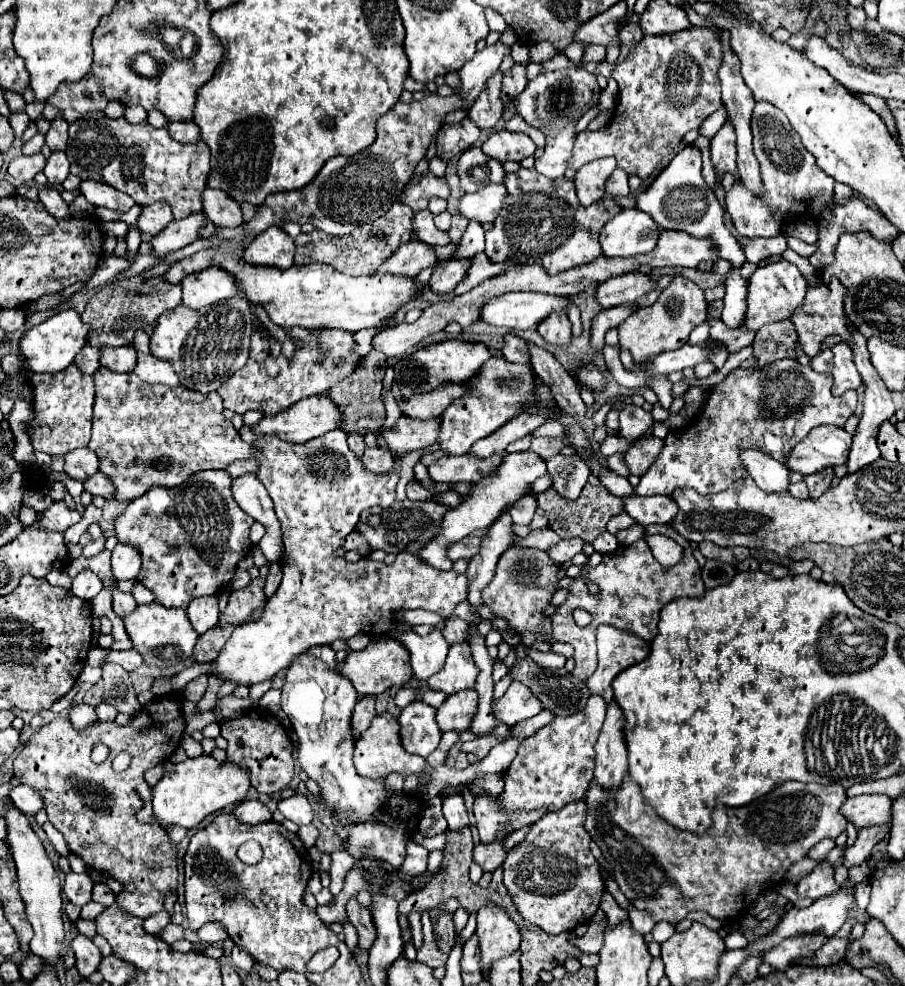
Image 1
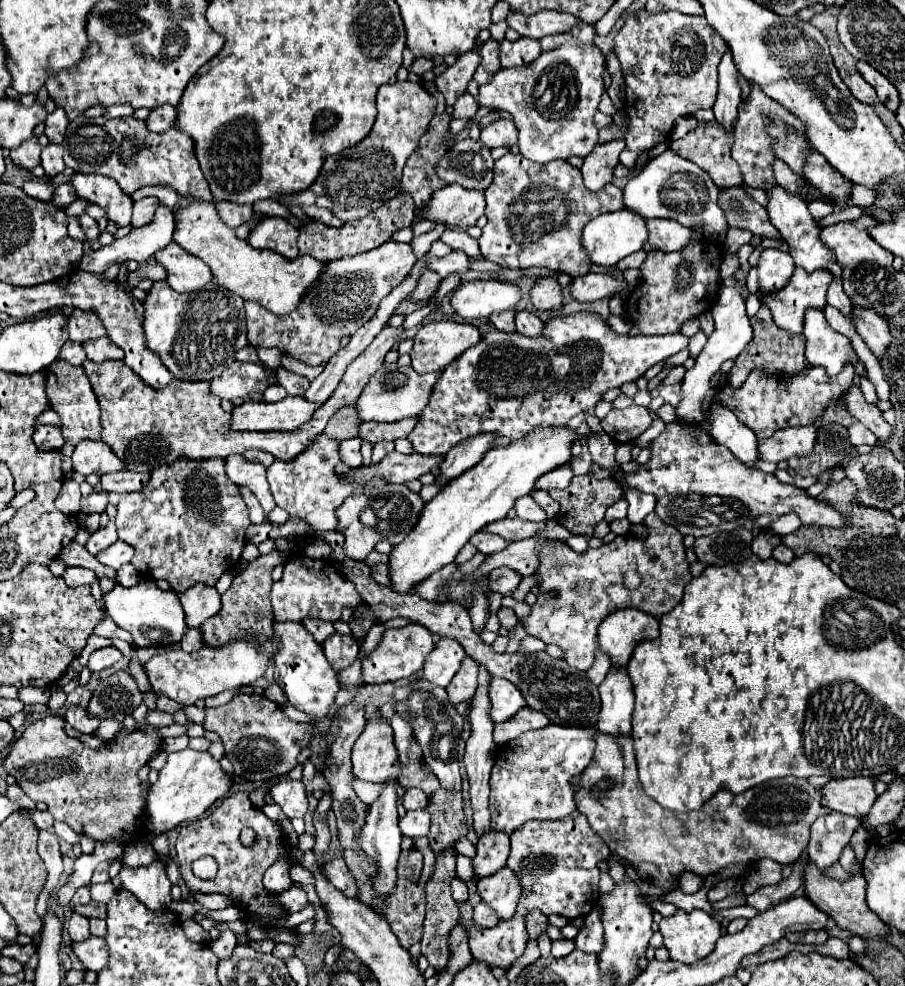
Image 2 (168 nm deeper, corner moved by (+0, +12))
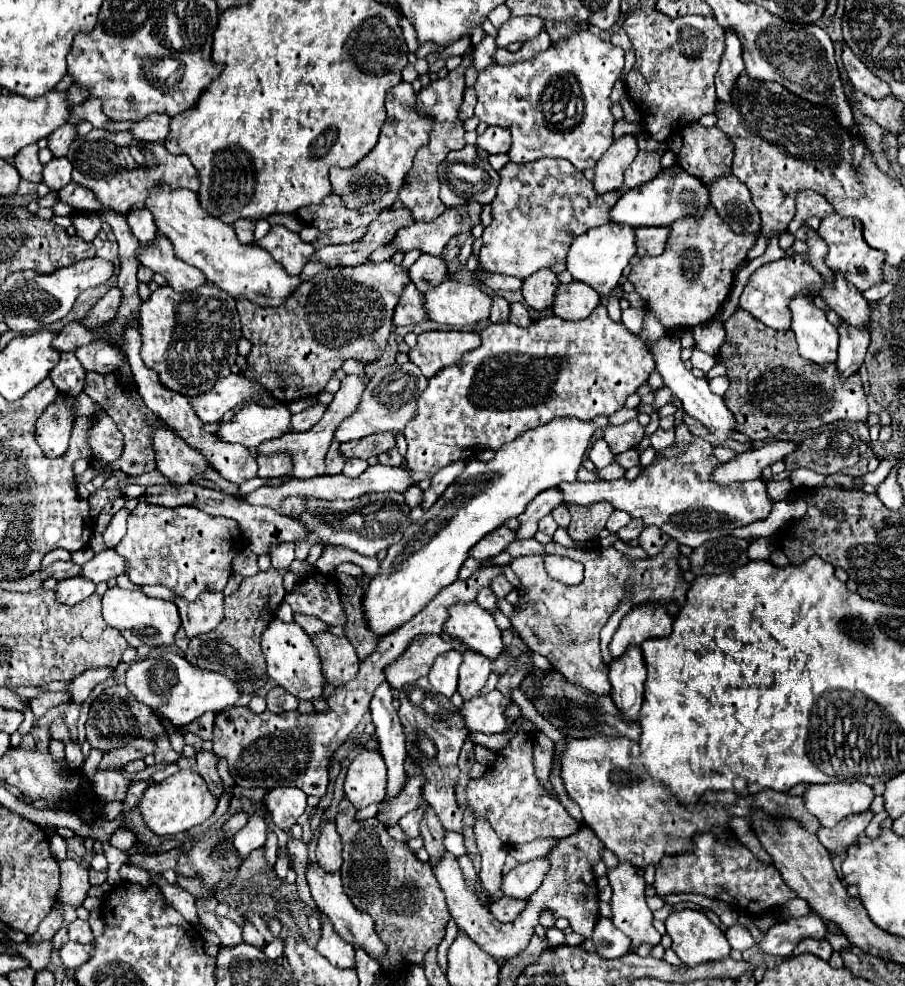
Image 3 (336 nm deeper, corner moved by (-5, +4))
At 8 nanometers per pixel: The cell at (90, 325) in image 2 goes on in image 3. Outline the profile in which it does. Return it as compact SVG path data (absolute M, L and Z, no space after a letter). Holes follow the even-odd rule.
M72 321L68 325L64 325L64 329L58 333L58 337L54 339L54 347L58 351L76 351L82 345L88 345L96 339L94 331L88 331L80 321Z

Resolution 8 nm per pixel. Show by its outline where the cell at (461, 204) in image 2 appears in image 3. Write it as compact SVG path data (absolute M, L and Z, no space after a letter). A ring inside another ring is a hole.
M476 201L448 207L432 223L412 223L410 227L402 227L392 245L402 253L420 249L430 255L440 255L452 237L466 235L474 225L480 223L480 213L482 205Z

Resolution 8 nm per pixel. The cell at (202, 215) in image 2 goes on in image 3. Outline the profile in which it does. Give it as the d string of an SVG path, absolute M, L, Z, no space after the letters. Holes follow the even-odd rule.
M164 187L160 191L152 191L146 199L146 207L152 211L158 231L172 241L174 253L192 267L198 267L210 283L234 299L246 295L246 299L256 305L280 307L280 303L284 303L284 299L288 299L302 283L300 275L288 275L262 247L242 245L236 239L232 225L208 215L200 207L196 193L190 189L170 191Z

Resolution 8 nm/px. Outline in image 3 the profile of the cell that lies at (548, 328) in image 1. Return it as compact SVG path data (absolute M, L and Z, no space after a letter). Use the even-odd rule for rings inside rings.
M540 269L540 273L534 273L528 279L524 279L522 293L524 293L528 307L532 307L536 311L552 309L558 285L560 285L560 281L558 281L556 273L552 273L550 269Z

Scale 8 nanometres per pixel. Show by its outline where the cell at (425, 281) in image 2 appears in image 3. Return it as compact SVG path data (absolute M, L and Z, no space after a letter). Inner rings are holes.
M412 283L404 289L396 311L394 311L394 323L400 325L416 325L420 321L426 321L428 317L424 315L424 293L416 291Z

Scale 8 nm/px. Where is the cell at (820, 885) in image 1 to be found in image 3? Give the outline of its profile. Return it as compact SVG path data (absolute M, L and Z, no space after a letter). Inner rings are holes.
M870 811L860 815L848 815L836 827L830 827L830 829L822 827L816 835L820 843L830 851L830 855L842 855L850 845L856 843L858 835L864 833L870 819L872 819Z

